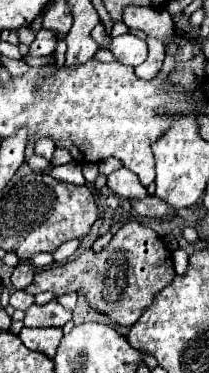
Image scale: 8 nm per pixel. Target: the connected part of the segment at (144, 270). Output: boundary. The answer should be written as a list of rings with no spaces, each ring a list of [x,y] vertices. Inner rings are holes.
[[[127,222],[117,234],[113,234],[111,242],[103,246],[101,252],[93,252],[89,248],[63,266],[39,270],[25,292],[33,296],[39,292],[53,292],[55,298],[67,292],[83,294],[95,312],[105,314],[119,326],[133,326],[145,306],[153,302],[153,296],[165,288],[173,276],[173,258],[165,240],[155,230],[145,228],[139,222]]]

